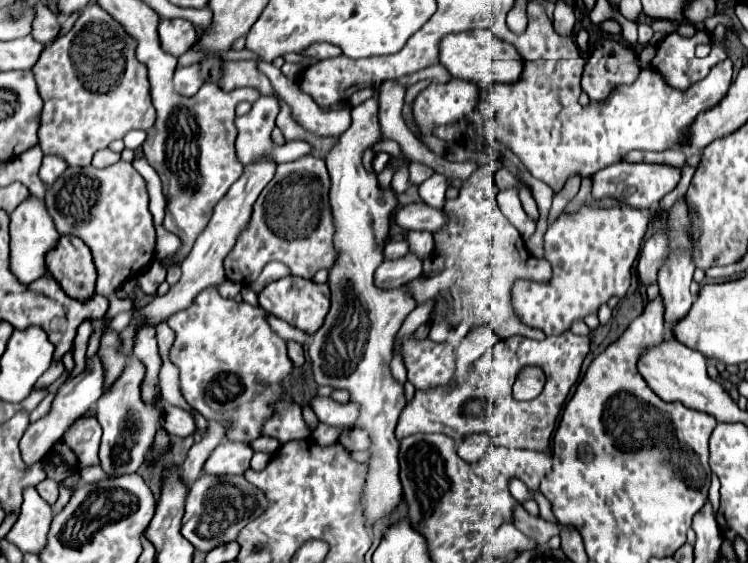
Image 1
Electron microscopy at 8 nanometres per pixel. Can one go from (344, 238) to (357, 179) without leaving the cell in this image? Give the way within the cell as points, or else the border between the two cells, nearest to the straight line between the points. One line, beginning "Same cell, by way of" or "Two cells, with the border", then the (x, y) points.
Same cell, by way of (347, 225)

